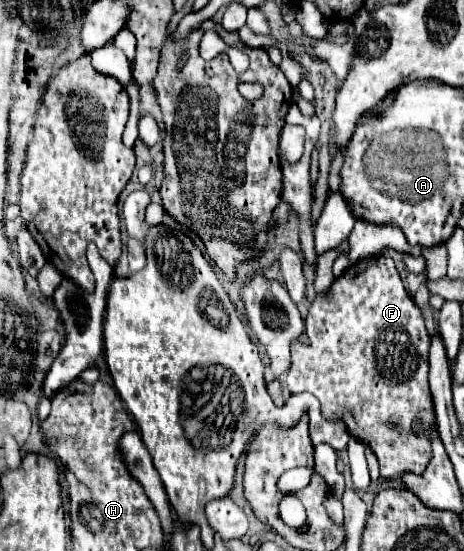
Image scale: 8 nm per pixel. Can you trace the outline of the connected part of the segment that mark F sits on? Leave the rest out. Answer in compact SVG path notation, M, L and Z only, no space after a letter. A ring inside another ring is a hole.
M372 255L368 259L360 259L354 265L350 265L338 279L334 279L332 283L332 297L324 297L324 295L316 295L316 299L310 305L310 311L306 315L306 335L310 339L308 345L302 345L299 340L293 341L290 347L291 361L290 369L288 369L288 387L290 393L300 393L300 391L308 391L314 397L318 397L318 401L322 403L322 411L324 417L328 419L342 419L350 431L352 437L356 437L358 441L362 441L364 445L368 445L374 455L378 457L380 463L380 475L386 479L396 479L402 473L410 471L410 473L422 473L426 469L426 465L432 459L432 445L430 445L430 435L428 431L434 427L436 419L434 419L434 409L432 409L432 397L430 397L430 389L428 389L428 349L430 349L430 335L424 327L424 319L420 309L414 305L412 297L408 295L408 291L404 289L404 283L394 267L394 261L388 255ZM414 421L420 421L424 431L416 433L414 431Z

